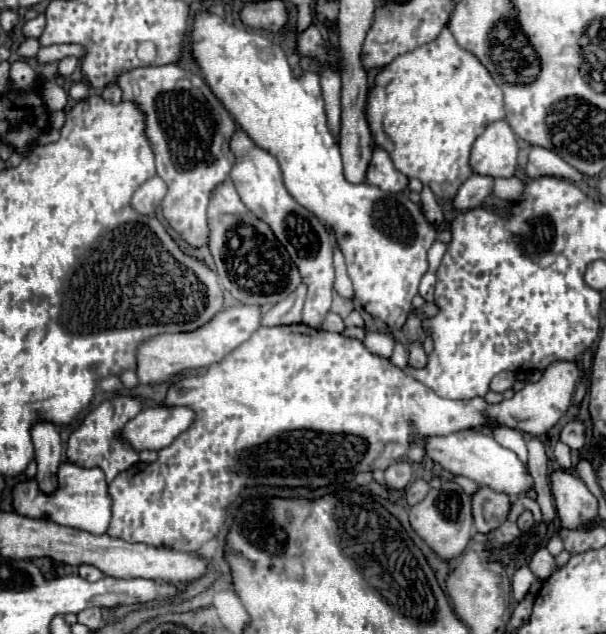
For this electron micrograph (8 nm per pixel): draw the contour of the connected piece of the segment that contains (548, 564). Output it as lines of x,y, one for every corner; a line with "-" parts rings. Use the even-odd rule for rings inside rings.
541,547
541,549
531,557
529,569
533,571
535,577
539,577
539,579
547,579
547,577
557,569
557,565
555,565
553,555
551,555
545,547

